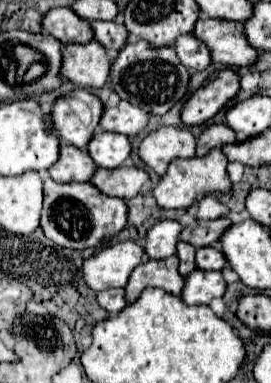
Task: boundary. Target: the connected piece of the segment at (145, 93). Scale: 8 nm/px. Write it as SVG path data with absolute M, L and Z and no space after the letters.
M130 39L122 51L118 51L118 57L112 61L110 69L110 81L114 85L114 91L120 99L126 99L138 107L142 107L146 113L164 115L174 103L178 103L186 89L190 73L188 69L178 61L172 47L152 47L150 43L142 39Z

